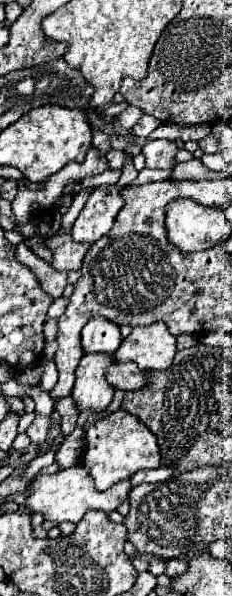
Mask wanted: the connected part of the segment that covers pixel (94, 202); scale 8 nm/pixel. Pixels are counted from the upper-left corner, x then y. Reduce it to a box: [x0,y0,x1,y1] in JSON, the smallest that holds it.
[71,185,125,243]

